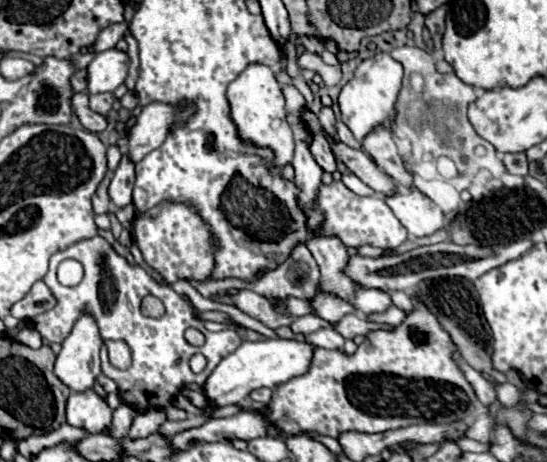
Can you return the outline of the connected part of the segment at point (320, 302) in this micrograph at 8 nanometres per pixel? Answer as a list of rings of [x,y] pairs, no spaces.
[[[318,290],[318,294],[316,294],[316,298],[310,302],[310,306],[316,308],[316,314],[318,314],[320,318],[324,318],[326,322],[330,322],[332,326],[336,326],[336,324],[342,320],[342,316],[354,312],[354,308],[352,308],[348,302],[336,298],[336,296],[324,294],[324,292],[320,292],[320,290]]]

